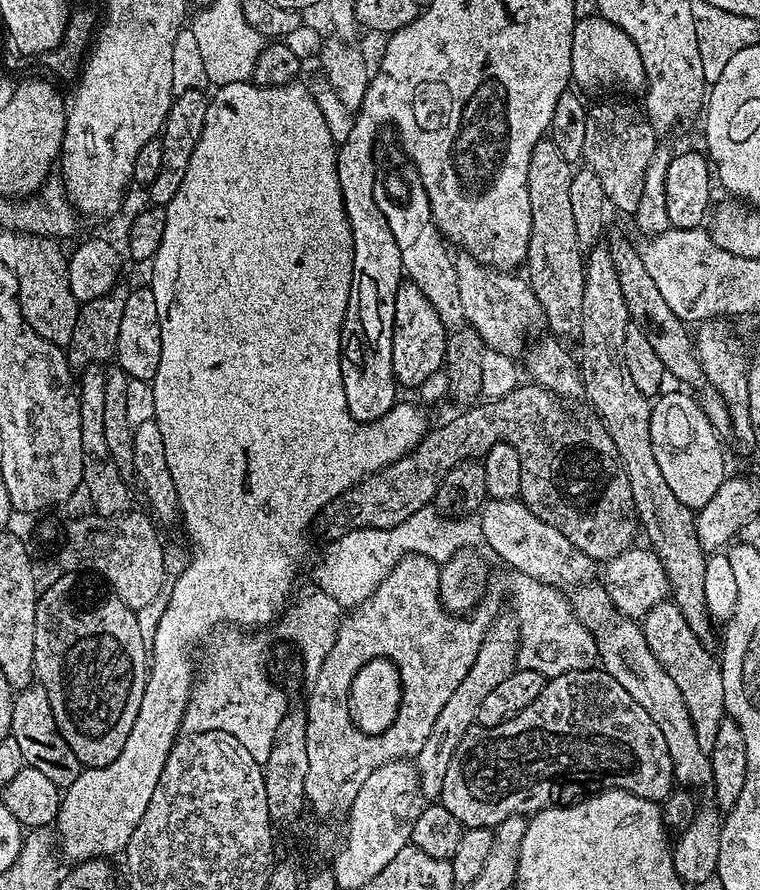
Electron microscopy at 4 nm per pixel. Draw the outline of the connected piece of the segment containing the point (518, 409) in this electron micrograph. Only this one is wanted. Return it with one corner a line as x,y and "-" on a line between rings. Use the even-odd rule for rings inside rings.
521,382
514,390
510,390
510,394
505,396
497,396
495,398
485,399
483,402
473,404
465,407
457,414
453,420
448,420
445,424
440,424
433,427
420,439
418,446
413,452
407,452
402,458
398,458
390,466
386,466
377,472
371,472
364,479
359,480
353,488
345,490
337,500
332,500
322,513
324,524
328,527
329,537
335,538
346,534
352,528
393,528
402,522
406,522
406,518
410,518
410,514
418,514
418,510
429,507
435,501
438,490
442,486
442,478
446,478
449,470
460,464
464,460
473,458
483,458
490,449
496,444
509,444
514,446
514,450
518,450
518,458
522,458
522,486
520,487
519,499
524,501
524,504
533,512
538,518
542,518
542,522
546,522
550,526
554,526
554,530
560,531
561,534
566,534
566,538
570,538
570,542
574,542
574,546
578,550
582,550
594,562
606,562
610,558
614,558
618,554
625,552
627,548
633,547
634,541
632,540
638,536
638,520
634,515
634,507
632,504
632,490
630,482
626,476
626,470
620,459
618,446
614,444
614,438
610,438
610,434
604,429
603,424
599,419
591,418
592,420
579,420
576,416
571,416
564,408
559,396
555,396
550,390
546,390
535,382

